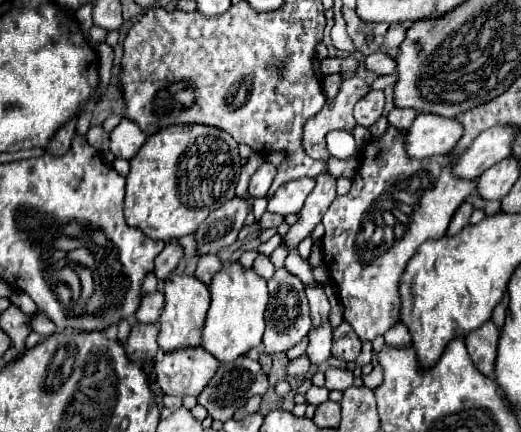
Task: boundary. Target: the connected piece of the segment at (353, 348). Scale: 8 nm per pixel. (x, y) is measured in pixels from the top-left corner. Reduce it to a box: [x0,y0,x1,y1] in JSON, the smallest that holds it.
[332,322,362,360]

